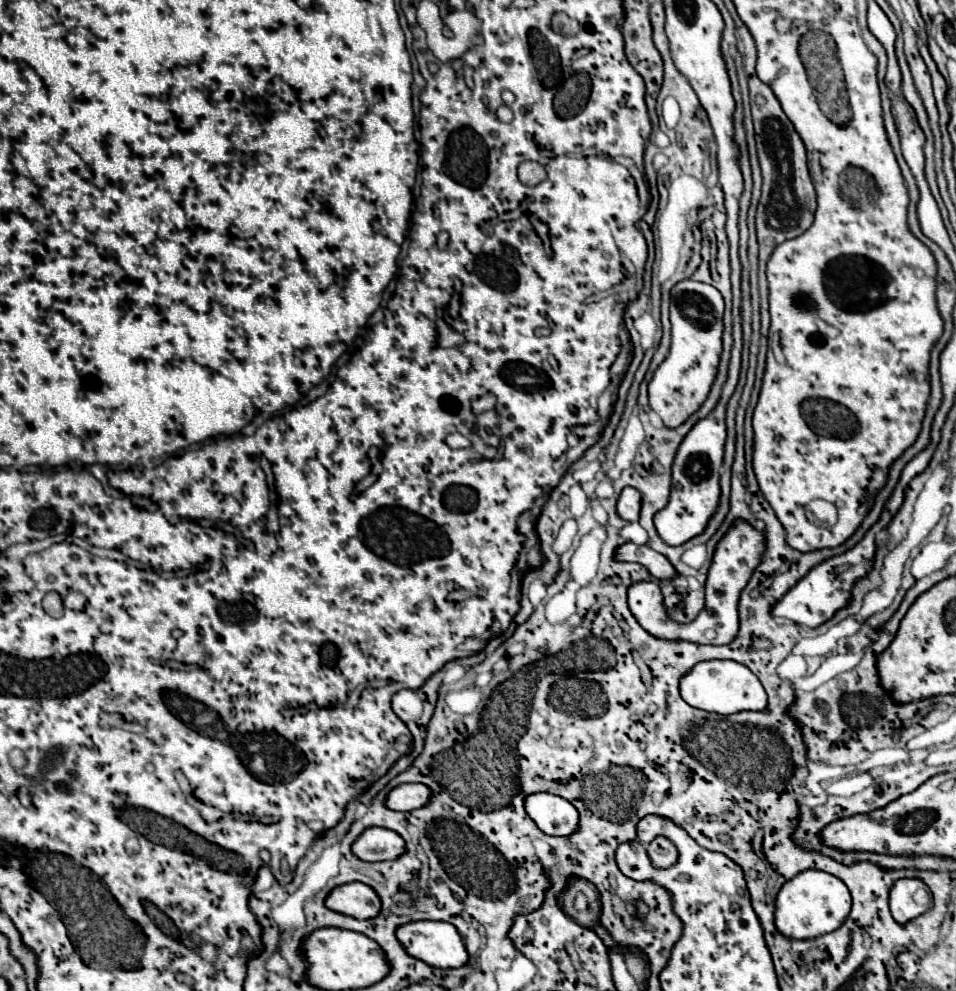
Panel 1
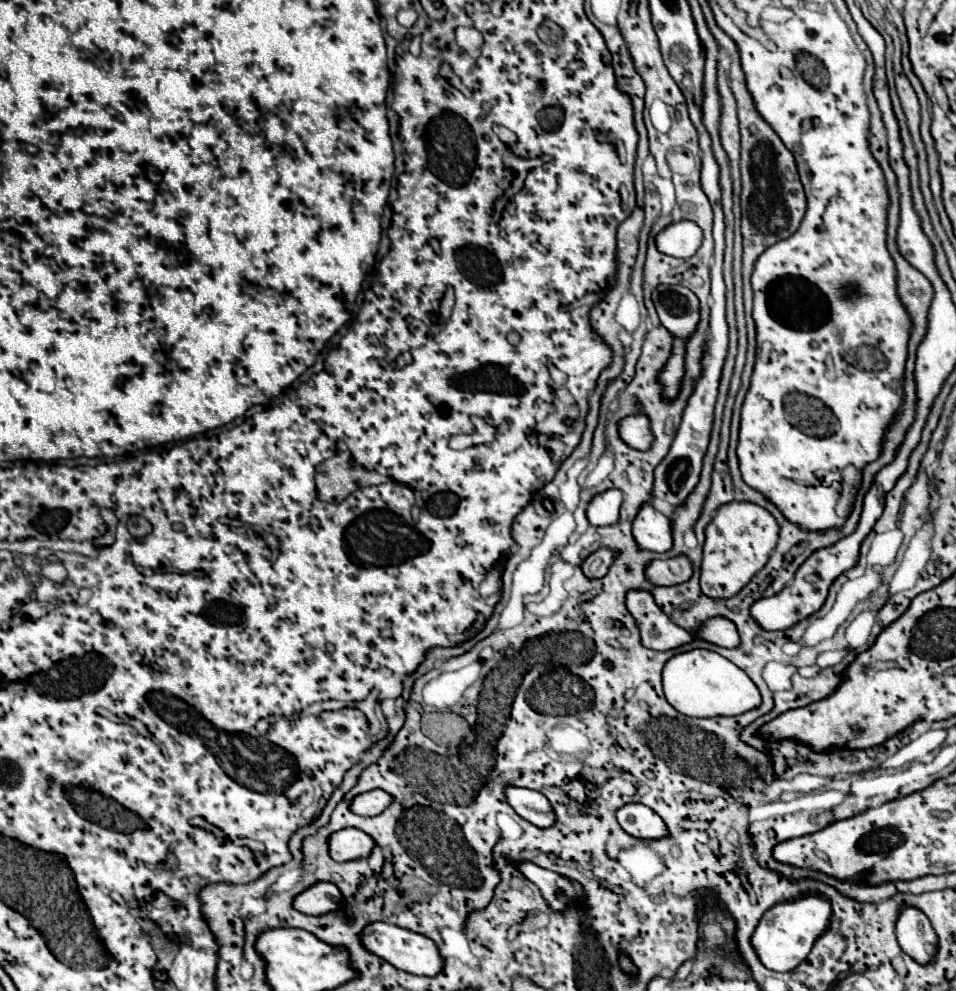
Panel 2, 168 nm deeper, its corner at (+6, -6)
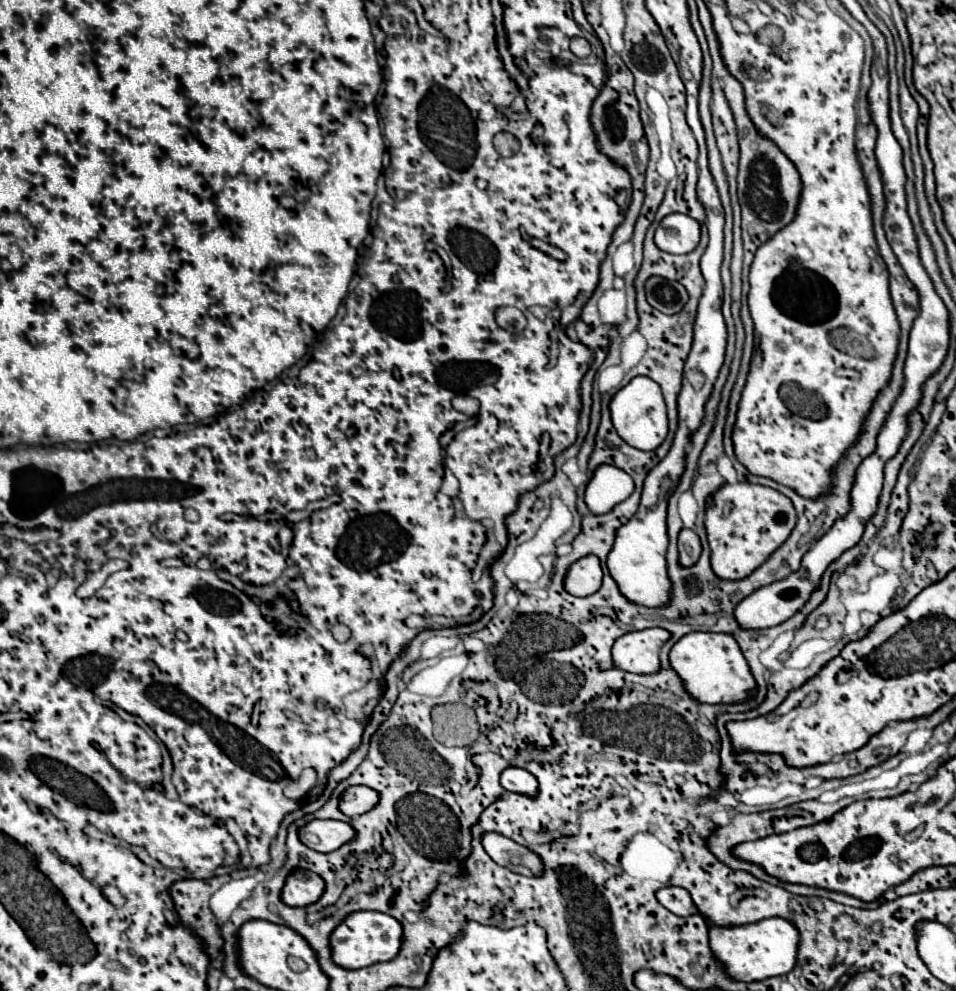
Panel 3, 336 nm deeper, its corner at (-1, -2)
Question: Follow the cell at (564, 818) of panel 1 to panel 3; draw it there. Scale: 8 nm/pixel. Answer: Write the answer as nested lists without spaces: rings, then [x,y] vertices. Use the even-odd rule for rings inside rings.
[[[509,766],[507,770],[503,770],[501,786],[509,792],[519,792],[525,796],[537,794],[537,778],[531,772],[523,768],[515,768],[515,766]]]

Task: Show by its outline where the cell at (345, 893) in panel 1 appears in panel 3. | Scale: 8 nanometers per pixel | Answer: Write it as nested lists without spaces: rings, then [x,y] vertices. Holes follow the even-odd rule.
[[[295,868],[285,880],[285,886],[281,890],[281,900],[287,906],[307,906],[319,900],[319,896],[323,894],[323,888],[325,884],[315,872]]]

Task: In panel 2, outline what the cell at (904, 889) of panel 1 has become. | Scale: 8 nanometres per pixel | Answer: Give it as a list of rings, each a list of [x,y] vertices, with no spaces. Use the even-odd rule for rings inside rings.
[[[914,906],[900,908],[896,920],[896,938],[900,942],[900,948],[920,964],[930,962],[938,948],[938,938],[928,916]]]

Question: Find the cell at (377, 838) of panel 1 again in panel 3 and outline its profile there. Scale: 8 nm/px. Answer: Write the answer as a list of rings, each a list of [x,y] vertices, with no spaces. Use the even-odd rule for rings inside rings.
[[[311,820],[299,828],[299,840],[317,852],[333,852],[353,836],[355,830],[349,824],[337,820]]]

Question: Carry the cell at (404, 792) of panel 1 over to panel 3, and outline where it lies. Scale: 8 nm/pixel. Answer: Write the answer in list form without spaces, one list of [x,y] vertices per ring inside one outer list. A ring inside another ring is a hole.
[[[349,786],[339,798],[339,810],[347,816],[369,812],[379,802],[379,794],[367,786]]]

